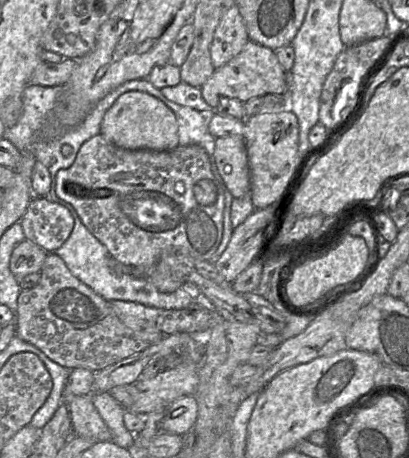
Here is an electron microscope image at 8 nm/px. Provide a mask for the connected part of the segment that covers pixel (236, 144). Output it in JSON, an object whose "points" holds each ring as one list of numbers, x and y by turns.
{"points":[[244,137,216,138,213,158,225,186,233,198,248,195,250,168]]}

